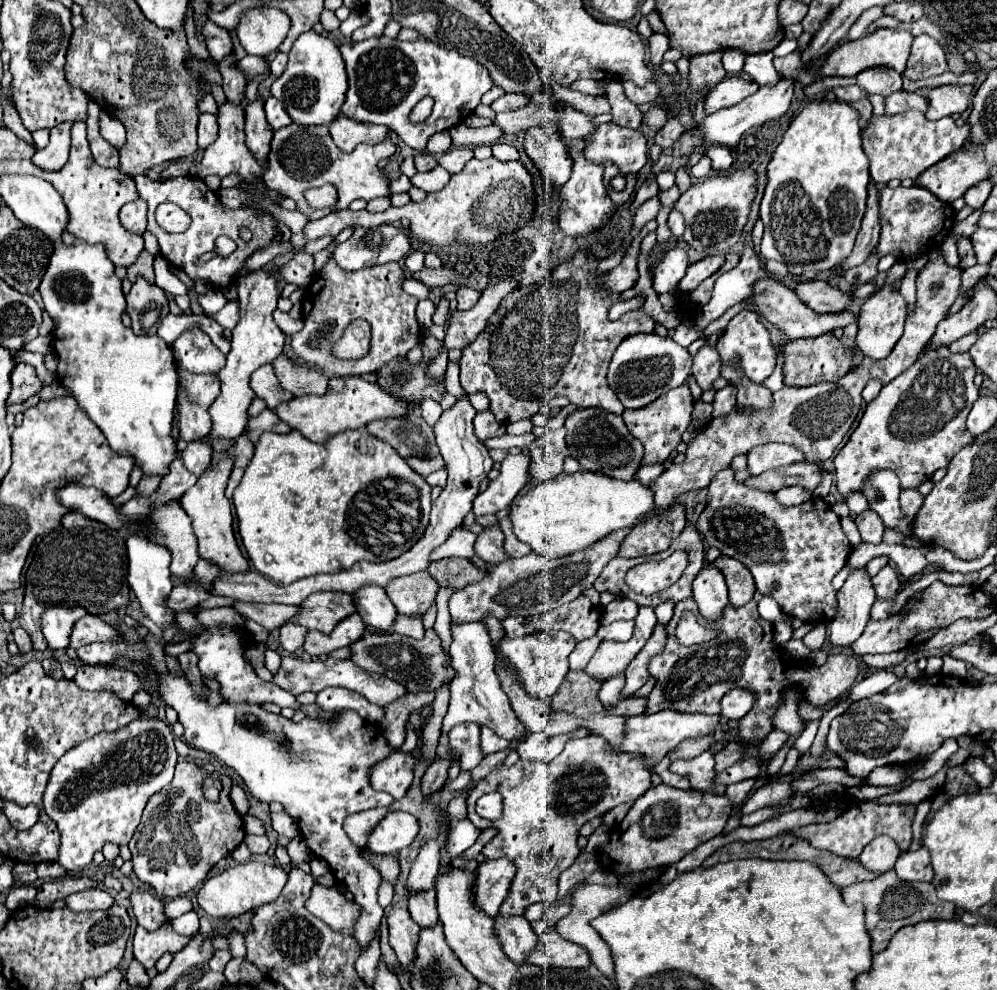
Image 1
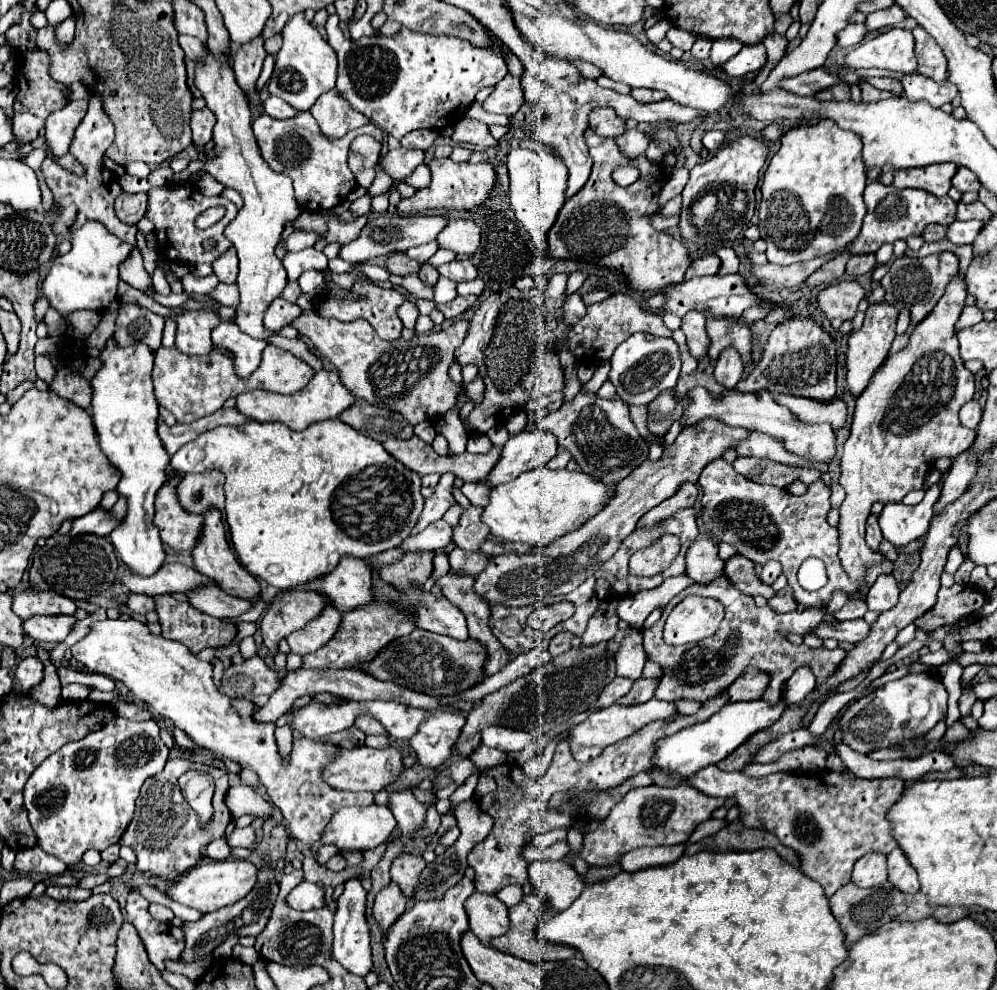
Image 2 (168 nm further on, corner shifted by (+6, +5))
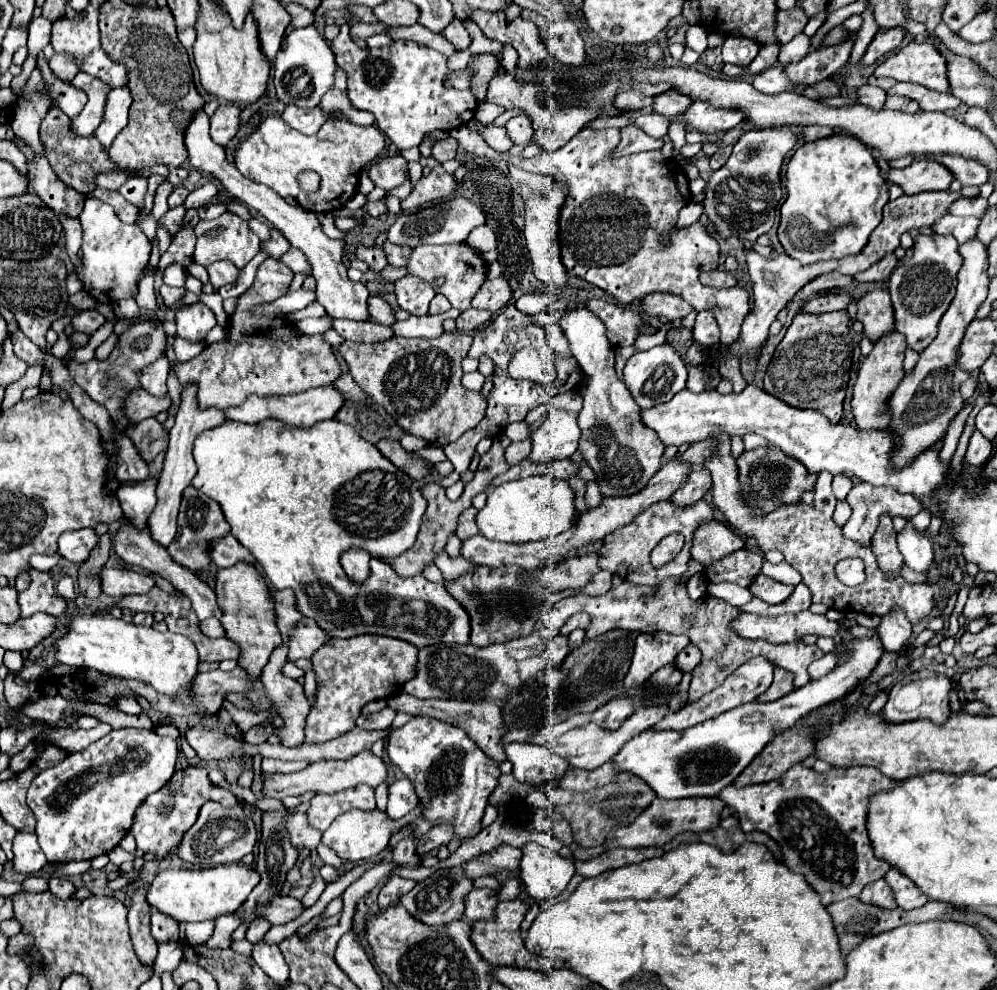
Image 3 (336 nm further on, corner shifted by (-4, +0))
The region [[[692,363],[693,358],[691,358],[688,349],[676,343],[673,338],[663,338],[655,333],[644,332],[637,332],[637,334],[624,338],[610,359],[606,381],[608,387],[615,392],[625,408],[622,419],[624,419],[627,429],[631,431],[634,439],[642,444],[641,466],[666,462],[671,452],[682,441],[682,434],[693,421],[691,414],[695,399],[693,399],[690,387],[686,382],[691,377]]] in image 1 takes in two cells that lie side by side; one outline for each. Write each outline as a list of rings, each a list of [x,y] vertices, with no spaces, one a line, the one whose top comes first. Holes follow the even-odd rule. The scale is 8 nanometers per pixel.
[[[637,332],[637,334],[624,338],[614,351],[609,362],[606,381],[608,387],[615,392],[625,409],[637,410],[654,402],[656,398],[663,396],[666,392],[685,384],[687,379],[691,377],[692,363],[693,358],[691,358],[688,349],[676,343],[673,338],[663,338],[655,333]]]
[[[686,382],[656,398],[654,402],[647,404],[644,408],[637,410],[625,409],[625,412],[622,413],[622,419],[624,419],[627,429],[631,431],[634,439],[639,441],[643,447],[641,466],[663,464],[668,460],[671,452],[682,441],[682,434],[693,421],[691,414],[694,408],[694,401],[690,387]]]

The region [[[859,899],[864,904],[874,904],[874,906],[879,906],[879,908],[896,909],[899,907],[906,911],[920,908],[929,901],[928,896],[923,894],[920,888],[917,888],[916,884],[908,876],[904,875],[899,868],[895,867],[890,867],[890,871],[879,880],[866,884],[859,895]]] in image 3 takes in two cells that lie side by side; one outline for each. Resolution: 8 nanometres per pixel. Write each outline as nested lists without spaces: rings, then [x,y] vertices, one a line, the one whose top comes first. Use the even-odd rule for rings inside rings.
[[[890,867],[890,871],[883,878],[893,890],[897,907],[908,911],[920,908],[929,901],[928,896],[923,894],[920,888],[917,888],[916,884],[899,868]]]
[[[882,877],[879,880],[866,884],[859,899],[864,904],[874,904],[883,909],[896,909],[897,902],[893,896],[893,890],[888,882]]]

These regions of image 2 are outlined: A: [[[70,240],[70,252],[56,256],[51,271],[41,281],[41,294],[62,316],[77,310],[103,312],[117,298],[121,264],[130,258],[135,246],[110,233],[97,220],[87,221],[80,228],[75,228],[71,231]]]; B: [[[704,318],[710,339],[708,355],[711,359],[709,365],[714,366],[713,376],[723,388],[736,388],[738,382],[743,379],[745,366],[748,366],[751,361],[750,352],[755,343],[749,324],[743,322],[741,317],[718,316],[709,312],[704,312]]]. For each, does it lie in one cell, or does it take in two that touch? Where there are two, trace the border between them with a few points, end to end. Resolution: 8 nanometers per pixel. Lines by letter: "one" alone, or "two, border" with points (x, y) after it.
A: one
B: two, border (745, 365), (737, 351), (733, 347), (727, 346), (717, 356), (714, 366)

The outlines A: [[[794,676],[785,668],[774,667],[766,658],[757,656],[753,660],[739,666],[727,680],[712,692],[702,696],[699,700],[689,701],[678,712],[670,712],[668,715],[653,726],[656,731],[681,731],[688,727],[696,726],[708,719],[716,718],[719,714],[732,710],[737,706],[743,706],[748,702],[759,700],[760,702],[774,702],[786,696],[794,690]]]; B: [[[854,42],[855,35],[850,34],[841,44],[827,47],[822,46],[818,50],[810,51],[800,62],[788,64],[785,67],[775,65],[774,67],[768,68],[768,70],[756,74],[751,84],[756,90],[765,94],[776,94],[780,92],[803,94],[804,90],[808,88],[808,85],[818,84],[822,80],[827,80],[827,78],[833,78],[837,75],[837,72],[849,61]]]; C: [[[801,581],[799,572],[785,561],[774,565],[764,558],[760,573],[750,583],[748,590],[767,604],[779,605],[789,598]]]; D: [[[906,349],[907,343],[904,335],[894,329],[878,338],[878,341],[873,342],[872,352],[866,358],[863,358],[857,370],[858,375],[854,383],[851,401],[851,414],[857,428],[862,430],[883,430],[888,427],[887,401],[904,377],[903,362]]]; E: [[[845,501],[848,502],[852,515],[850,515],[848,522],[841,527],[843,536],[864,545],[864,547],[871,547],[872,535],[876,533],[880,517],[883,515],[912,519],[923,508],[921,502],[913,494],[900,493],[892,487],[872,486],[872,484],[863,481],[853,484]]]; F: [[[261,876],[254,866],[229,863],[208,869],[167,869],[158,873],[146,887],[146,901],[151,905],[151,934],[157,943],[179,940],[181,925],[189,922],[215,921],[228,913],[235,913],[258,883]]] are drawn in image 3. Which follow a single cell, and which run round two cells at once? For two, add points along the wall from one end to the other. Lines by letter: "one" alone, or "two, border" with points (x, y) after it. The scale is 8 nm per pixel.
A: two, border (775, 667), (772, 670), (771, 682), (758, 698)
B: two, border (784, 67), (783, 70), (790, 80), (794, 83), (804, 83), (807, 85)
C: two, border (760, 573), (777, 581), (791, 584), (794, 587)
D: one
E: one
F: two, border (152, 908), (171, 915), (181, 924)

